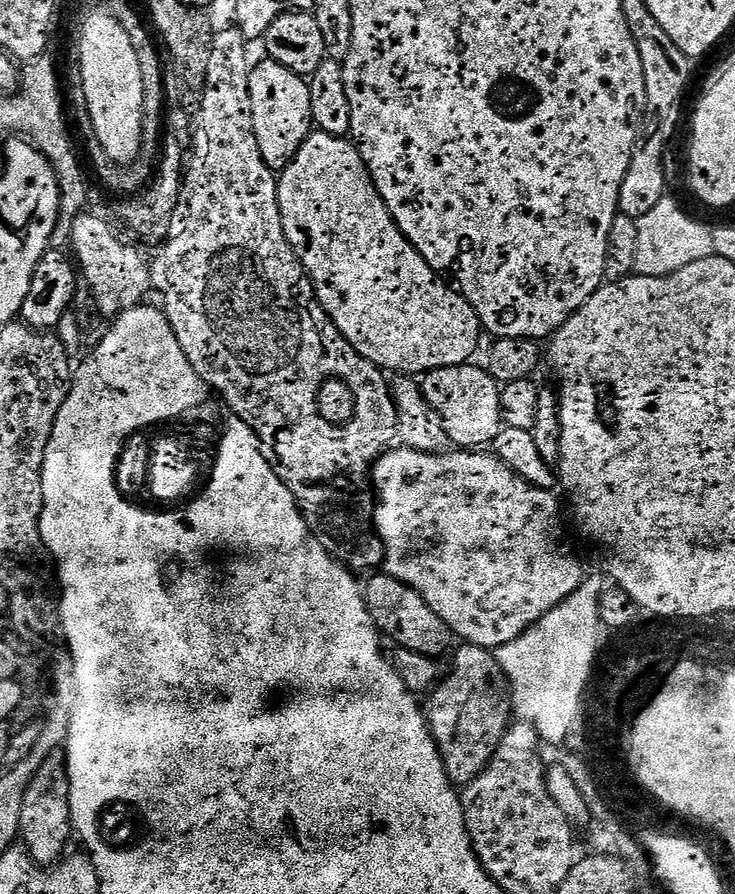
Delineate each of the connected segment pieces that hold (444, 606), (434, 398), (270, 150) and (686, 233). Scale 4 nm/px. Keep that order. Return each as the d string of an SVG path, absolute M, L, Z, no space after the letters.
M407 446L393 447L391 450L381 451L380 455L376 457L376 463L372 466L372 474L370 477L371 487L374 489L374 527L376 535L380 537L380 541L384 544L384 562L382 565L383 571L394 577L395 580L402 581L406 586L410 586L428 605L438 613L446 626L452 631L453 637L459 638L461 641L473 644L479 648L486 648L495 650L498 647L506 646L507 643L514 642L524 632L529 631L532 626L539 622L546 614L549 614L561 602L568 599L570 594L578 590L581 583L586 577L586 569L580 565L580 560L574 553L564 553L564 532L560 529L560 504L556 501L556 496L552 492L547 492L547 487L541 486L539 483L533 482L520 475L507 460L501 458L495 451L492 452L448 452L449 450L441 451L437 454L435 451L420 451L418 449L409 448Z
M476 362L450 366L449 368L436 368L433 372L427 373L423 377L422 387L425 397L429 400L431 406L442 416L442 422L445 423L445 430L449 437L460 440L488 440L501 431L502 409L500 407L500 389L501 385L496 383L492 373L487 367L476 365Z
M261 59L260 65L250 71L250 110L254 114L254 138L258 138L258 150L262 150L262 158L266 166L273 170L282 170L298 154L298 150L306 142L314 125L310 114L310 90L305 77L286 70L276 60Z
M666 194L662 201L640 220L638 253L633 271L640 276L665 276L689 265L690 262L700 261L713 254L712 228L694 220L671 195Z

